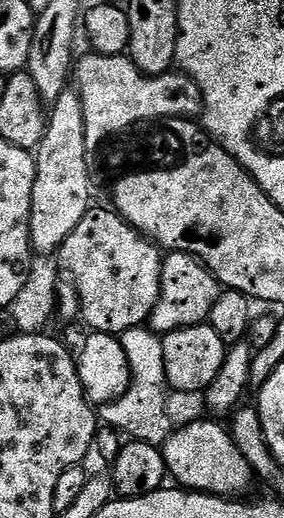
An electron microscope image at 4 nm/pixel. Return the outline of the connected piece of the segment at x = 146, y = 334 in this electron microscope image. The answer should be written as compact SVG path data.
M148 327L129 329L120 334L123 350L126 351L127 362L130 363L132 385L117 401L100 406L99 417L113 429L122 429L134 441L146 441L161 447L173 432L175 426L169 421L165 410L167 398L167 382L163 367L163 343L161 337Z

